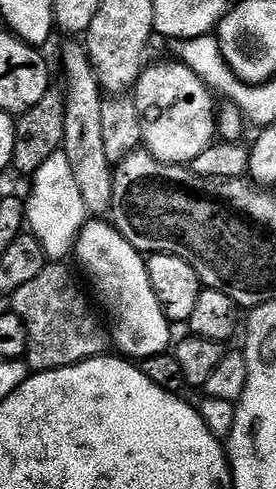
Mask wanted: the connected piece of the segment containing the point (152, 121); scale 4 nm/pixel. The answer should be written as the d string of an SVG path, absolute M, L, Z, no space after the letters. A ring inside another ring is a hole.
M154 64L145 69L132 89L132 97L139 108L142 119L143 141L145 151L158 160L173 162L183 166L189 165L205 148L216 140L216 111L211 89L186 64Z

